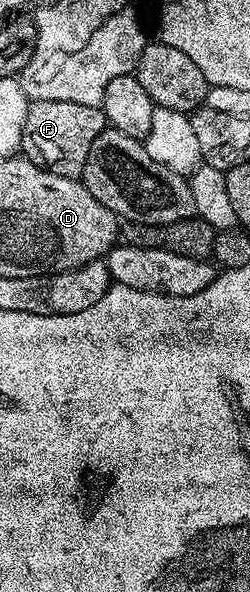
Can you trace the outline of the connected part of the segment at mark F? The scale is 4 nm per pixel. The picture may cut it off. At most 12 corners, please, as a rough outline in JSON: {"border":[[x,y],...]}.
{"border":[[100,106],[28,107],[23,157],[79,179],[106,129]]}

